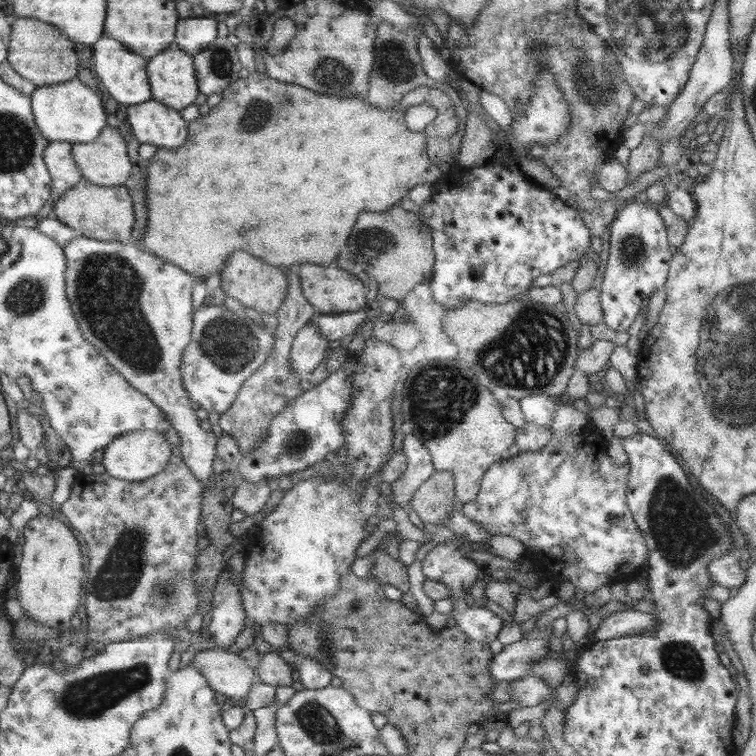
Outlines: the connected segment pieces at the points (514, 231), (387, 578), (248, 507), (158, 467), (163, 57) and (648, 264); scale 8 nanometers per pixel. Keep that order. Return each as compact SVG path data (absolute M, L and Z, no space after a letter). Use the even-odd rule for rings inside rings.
M500 146L490 159L491 172L484 166L470 169L464 180L442 184L440 192L434 192L422 204L425 220L432 227L435 239L436 268L432 280L432 292L438 304L446 308L460 308L474 300L484 304L504 304L518 294L525 295L532 280L542 274L553 274L557 268L572 262L590 251L590 230L584 224L579 211L559 199L552 191L533 182L517 166L516 159Z
M380 546L374 550L376 552L376 561L371 569L371 574L382 584L392 584L404 594L410 593L410 576L408 568L400 559L394 558L386 549L380 549Z
M239 482L239 486L234 495L234 505L247 516L260 514L268 502L272 500L272 486L266 484L255 484L254 482Z
M142 429L127 432L108 446L103 465L115 478L142 483L163 474L171 466L173 457L174 448L166 436L166 431Z
M171 46L149 61L153 95L159 102L182 112L200 98L200 79L193 54Z
M630 201L628 207L618 214L619 219L611 222L610 250L599 299L602 311L604 311L603 322L614 330L628 331L630 325L636 320L638 312L643 308L644 299L654 294L658 288L664 288L669 273L669 262L673 254L667 240L666 225L658 212L657 205Z

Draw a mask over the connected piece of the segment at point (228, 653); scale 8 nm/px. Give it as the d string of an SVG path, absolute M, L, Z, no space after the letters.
M224 648L204 649L192 663L206 678L212 688L231 699L245 699L252 692L257 668L252 668L240 657L238 651Z

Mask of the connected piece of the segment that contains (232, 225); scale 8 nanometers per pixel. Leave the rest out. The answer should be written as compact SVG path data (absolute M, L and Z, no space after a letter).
M253 73L249 77L240 78L225 90L223 102L219 106L212 107L207 115L189 123L191 136L184 146L179 149L160 149L152 162L149 162L147 186L150 194L150 224L144 236L144 244L152 254L168 258L168 262L176 262L176 266L184 266L184 270L206 281L210 280L214 274L222 274L228 266L230 256L238 250L256 254L258 258L264 258L274 266L294 266L304 262L322 266L333 265L332 262L338 260L342 248L348 244L352 230L358 224L358 218L364 210L388 211L398 205L404 196L409 196L410 190L414 190L418 184L434 183L444 176L444 170L432 160L429 154L431 139L424 132L414 132L408 126L406 117L407 110L403 106L392 110L380 110L371 104L366 104L362 97L324 96L304 86L286 84L268 74Z

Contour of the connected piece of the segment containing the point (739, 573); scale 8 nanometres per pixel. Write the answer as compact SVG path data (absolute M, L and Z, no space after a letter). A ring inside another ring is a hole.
M726 551L712 559L707 567L711 582L728 589L739 589L746 579L747 572L740 567L738 561L738 556L732 551Z

